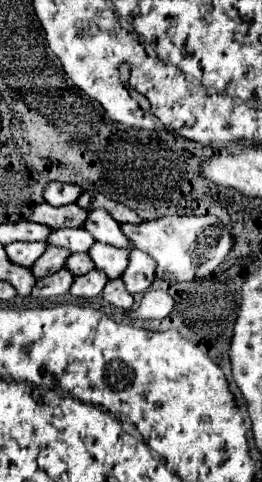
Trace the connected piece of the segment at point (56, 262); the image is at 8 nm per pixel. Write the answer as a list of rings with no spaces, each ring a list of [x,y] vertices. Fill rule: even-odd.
[[[48,246],[46,252],[36,260],[36,264],[32,266],[32,272],[36,278],[44,278],[48,274],[54,274],[58,270],[64,268],[66,260],[68,260],[70,252],[66,248],[58,248],[58,246]]]

